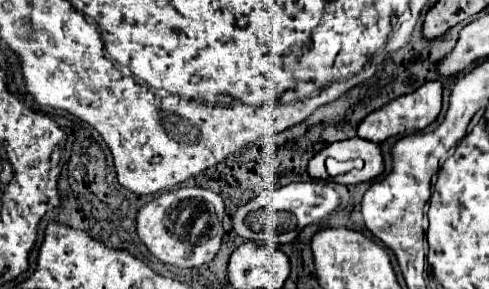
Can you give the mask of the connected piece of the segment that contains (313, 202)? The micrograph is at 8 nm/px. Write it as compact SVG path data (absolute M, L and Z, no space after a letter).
M293 182L279 190L265 190L257 198L239 206L233 214L233 232L245 240L265 244L287 244L311 222L325 220L339 204L339 194L325 182Z

